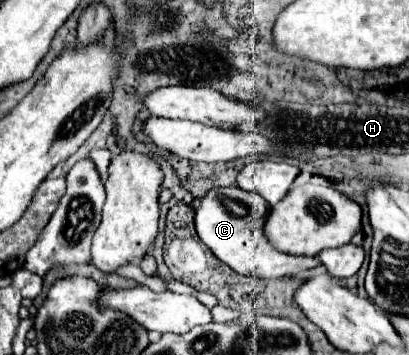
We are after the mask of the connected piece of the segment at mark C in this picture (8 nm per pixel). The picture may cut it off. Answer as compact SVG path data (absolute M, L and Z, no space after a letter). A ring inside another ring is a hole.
M238 186L234 188L212 188L204 198L202 204L196 208L196 232L200 240L212 250L212 254L228 264L234 272L258 278L282 278L282 276L296 276L300 270L308 270L320 264L318 256L292 256L276 250L264 234L264 222L268 218L270 204L262 200L262 196L254 192L246 192Z

